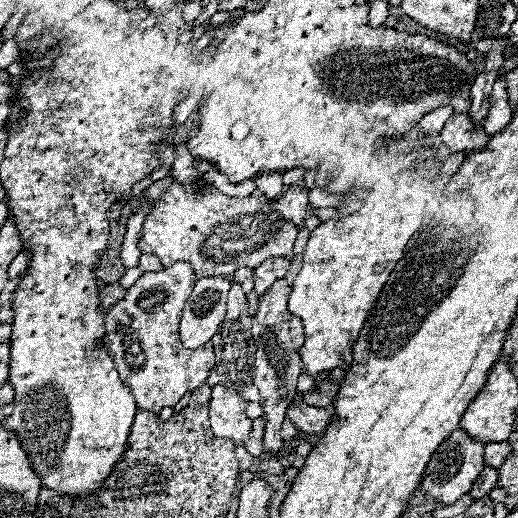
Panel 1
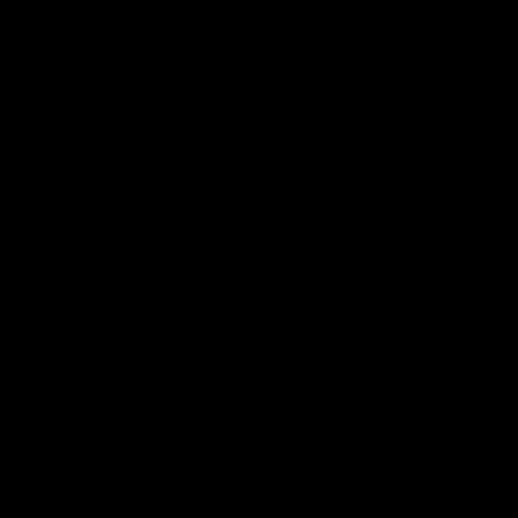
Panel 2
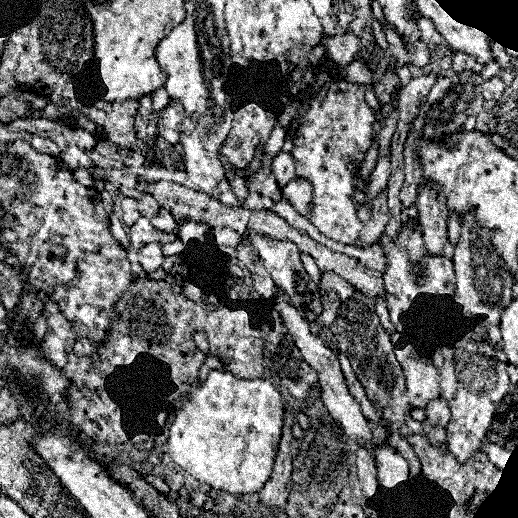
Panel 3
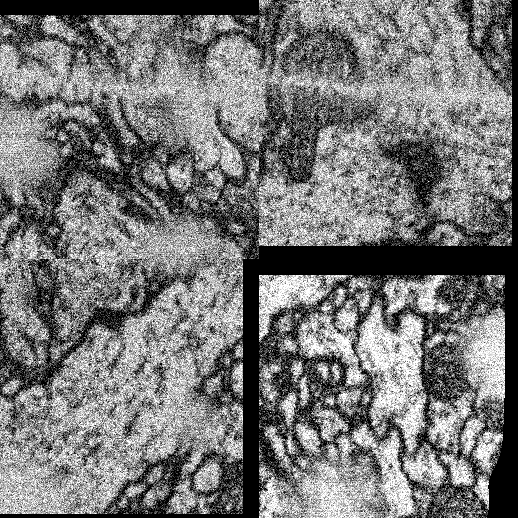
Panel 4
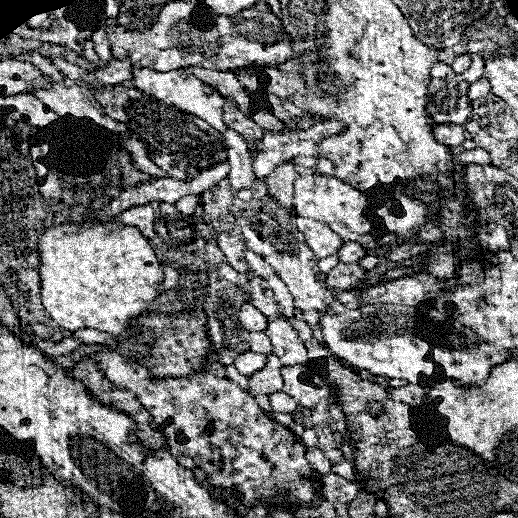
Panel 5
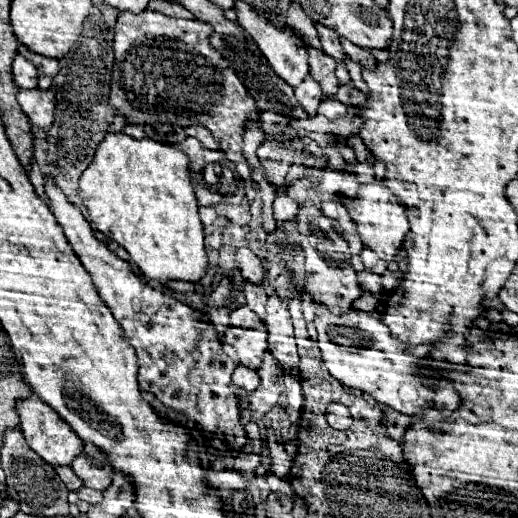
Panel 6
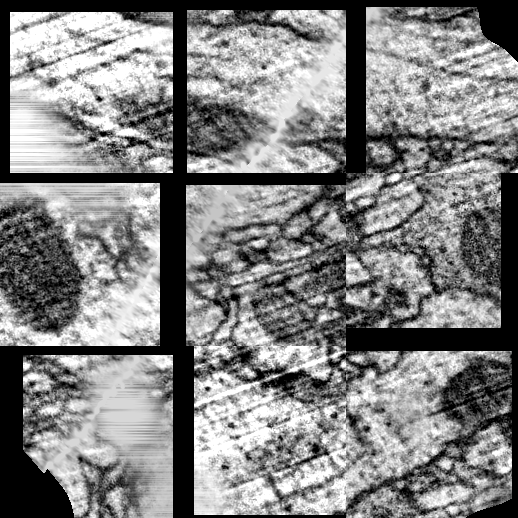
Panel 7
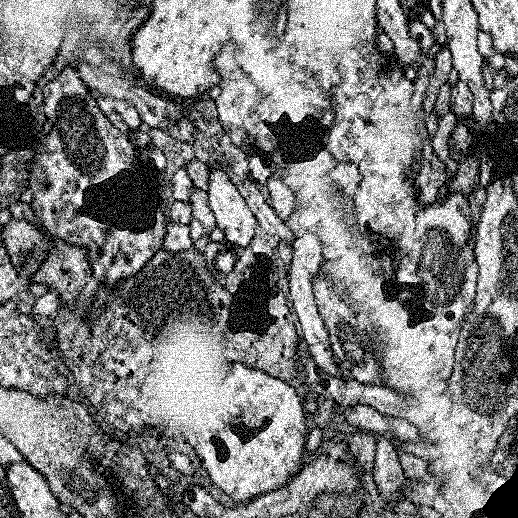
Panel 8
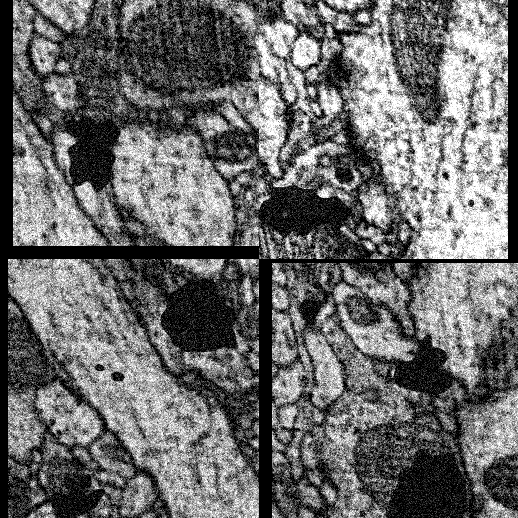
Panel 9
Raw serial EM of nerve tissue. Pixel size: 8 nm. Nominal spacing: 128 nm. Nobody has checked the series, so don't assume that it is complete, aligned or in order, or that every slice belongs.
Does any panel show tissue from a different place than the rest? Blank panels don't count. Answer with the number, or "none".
4

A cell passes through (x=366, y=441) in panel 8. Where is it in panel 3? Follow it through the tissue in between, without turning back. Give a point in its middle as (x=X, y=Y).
(x=366, y=471)

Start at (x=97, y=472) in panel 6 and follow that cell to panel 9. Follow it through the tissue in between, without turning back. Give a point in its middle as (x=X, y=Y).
(x=111, y=457)

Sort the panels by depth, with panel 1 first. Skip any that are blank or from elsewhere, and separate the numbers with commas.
1, 7, 9, 6, 5, 3, 8

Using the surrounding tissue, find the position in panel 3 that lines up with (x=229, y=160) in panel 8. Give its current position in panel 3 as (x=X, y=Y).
(x=177, y=173)

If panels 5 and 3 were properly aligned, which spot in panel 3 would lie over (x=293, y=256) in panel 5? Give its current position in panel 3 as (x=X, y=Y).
(x=272, y=229)

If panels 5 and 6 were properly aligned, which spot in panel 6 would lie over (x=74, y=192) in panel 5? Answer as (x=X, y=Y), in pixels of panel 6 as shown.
(x=143, y=100)

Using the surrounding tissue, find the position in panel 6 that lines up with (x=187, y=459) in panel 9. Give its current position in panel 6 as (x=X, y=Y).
(x=160, y=474)

